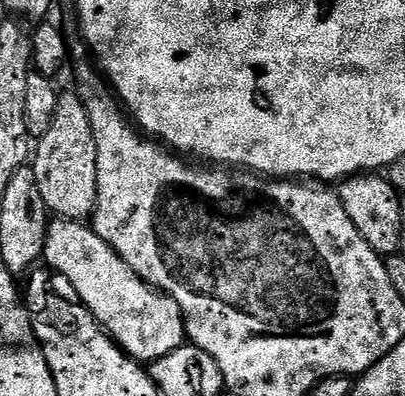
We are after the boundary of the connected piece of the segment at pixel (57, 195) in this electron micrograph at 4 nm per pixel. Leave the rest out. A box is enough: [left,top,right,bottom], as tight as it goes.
[31,92,97,222]

